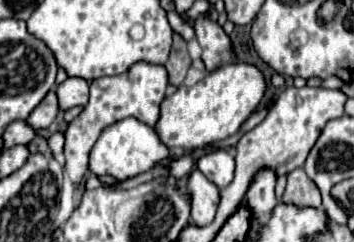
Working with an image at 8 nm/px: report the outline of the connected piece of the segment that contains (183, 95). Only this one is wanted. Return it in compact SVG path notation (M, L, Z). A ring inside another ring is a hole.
M231 62L213 72L193 86L179 86L161 104L161 118L155 126L161 142L171 150L193 150L207 144L225 140L237 134L243 122L255 112L265 94L265 76L253 64Z

